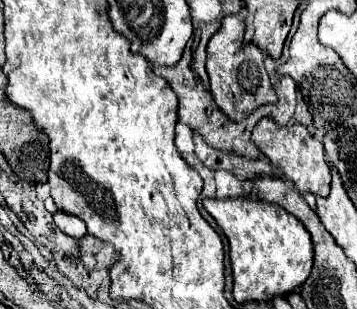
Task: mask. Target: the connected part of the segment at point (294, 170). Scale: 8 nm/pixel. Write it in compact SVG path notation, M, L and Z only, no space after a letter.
M260 119L260 123L252 131L252 141L258 149L282 171L286 179L290 179L300 193L314 193L326 197L330 191L330 167L324 159L324 145L312 137L312 133L294 123L290 127L280 127L274 119Z

